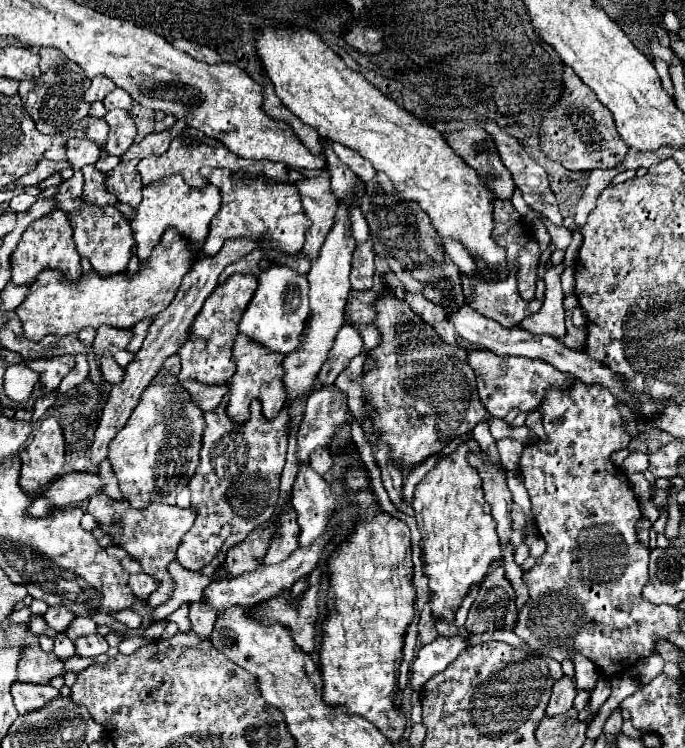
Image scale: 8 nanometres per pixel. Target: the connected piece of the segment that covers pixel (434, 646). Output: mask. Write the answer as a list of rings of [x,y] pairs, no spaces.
[[[457,635],[451,639],[437,637],[433,643],[421,647],[415,661],[413,661],[413,677],[411,677],[413,689],[419,693],[423,689],[423,683],[429,677],[443,671],[467,647],[469,647],[467,635]]]

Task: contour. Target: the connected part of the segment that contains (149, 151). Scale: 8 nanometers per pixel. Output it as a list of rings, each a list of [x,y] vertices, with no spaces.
[[[177,119],[177,123],[161,133],[147,135],[141,143],[131,145],[131,149],[121,157],[123,161],[129,161],[133,157],[149,157],[149,155],[163,155],[169,149],[169,143],[187,127],[185,119]]]

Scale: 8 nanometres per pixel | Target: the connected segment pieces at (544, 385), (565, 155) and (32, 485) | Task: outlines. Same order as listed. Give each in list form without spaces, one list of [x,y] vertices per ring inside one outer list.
[[[469,351],[469,365],[477,375],[477,389],[483,405],[495,419],[503,419],[507,411],[519,409],[523,413],[531,413],[539,409],[545,399],[547,389],[567,391],[573,387],[575,377],[563,371],[557,371],[553,365],[539,359],[525,357],[499,357],[489,351]]]
[[[571,67],[563,71],[565,95],[541,115],[541,151],[551,159],[561,163],[569,171],[593,171],[593,169],[615,169],[623,163],[625,155],[631,151],[627,143],[623,143],[621,135],[615,129],[611,113],[601,105],[601,101],[593,95],[593,89],[585,87],[577,73]]]
[[[53,417],[45,419],[35,431],[31,443],[19,455],[19,485],[27,493],[37,493],[41,487],[49,485],[53,479],[59,477],[65,463],[65,439],[61,425]]]

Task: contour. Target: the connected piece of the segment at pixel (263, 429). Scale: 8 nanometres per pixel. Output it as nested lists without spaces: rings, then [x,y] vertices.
[[[227,395],[217,409],[203,413],[203,419],[201,465],[189,481],[191,507],[195,507],[199,515],[177,549],[177,561],[193,571],[203,569],[217,555],[229,535],[247,535],[269,521],[279,497],[279,477],[285,465],[289,437],[285,435],[285,411],[269,421],[257,399],[251,402],[250,418],[245,423],[233,423],[233,419],[229,419]]]

